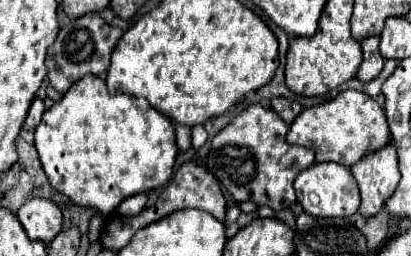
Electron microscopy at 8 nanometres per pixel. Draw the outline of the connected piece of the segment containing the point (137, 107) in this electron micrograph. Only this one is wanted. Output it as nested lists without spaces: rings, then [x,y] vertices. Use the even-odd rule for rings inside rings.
[[[94,76],[78,80],[62,100],[44,112],[44,118],[34,132],[34,146],[50,184],[74,204],[98,208],[102,214],[112,212],[128,196],[164,186],[172,178],[178,154],[170,118],[154,110],[144,98],[110,94],[104,80]]]

